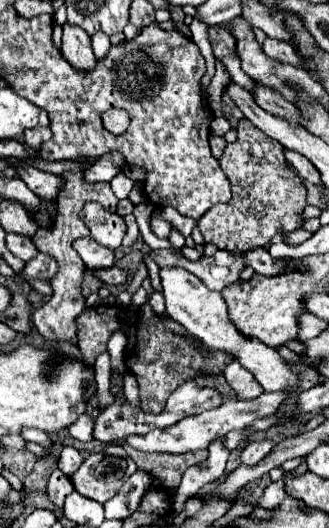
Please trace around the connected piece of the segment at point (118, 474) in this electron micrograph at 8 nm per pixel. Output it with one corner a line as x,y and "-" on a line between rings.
109,443
103,451
91,453
83,465
71,475
75,491
105,503
123,487
123,483
137,471
135,461
119,443

